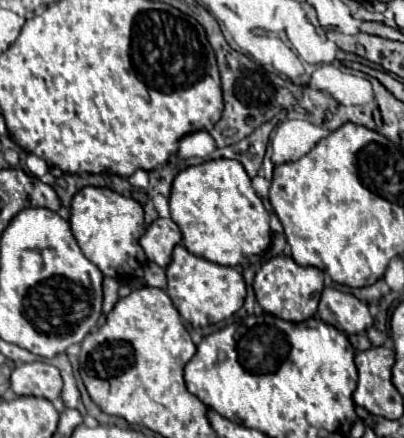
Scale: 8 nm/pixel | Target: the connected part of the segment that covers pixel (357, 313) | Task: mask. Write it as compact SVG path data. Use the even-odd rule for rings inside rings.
M326 287L318 305L318 317L342 333L360 333L372 325L368 305L356 299L352 293Z

